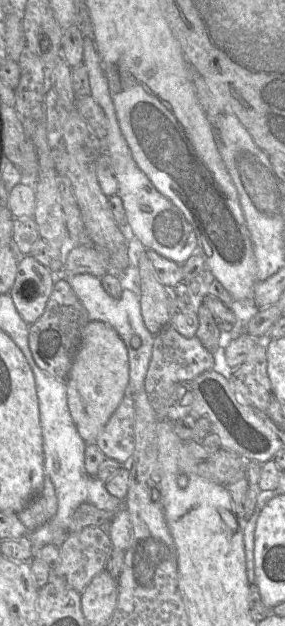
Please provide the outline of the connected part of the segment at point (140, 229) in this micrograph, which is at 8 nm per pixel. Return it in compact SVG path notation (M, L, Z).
M84 38L83 64L87 69L91 96L102 107L108 121L104 151L112 159L118 190L126 213L127 223L142 245L177 264L184 264L197 251L197 238L182 211L162 195L135 162L131 150L120 129L115 107L110 96L107 78L102 70L94 39Z

